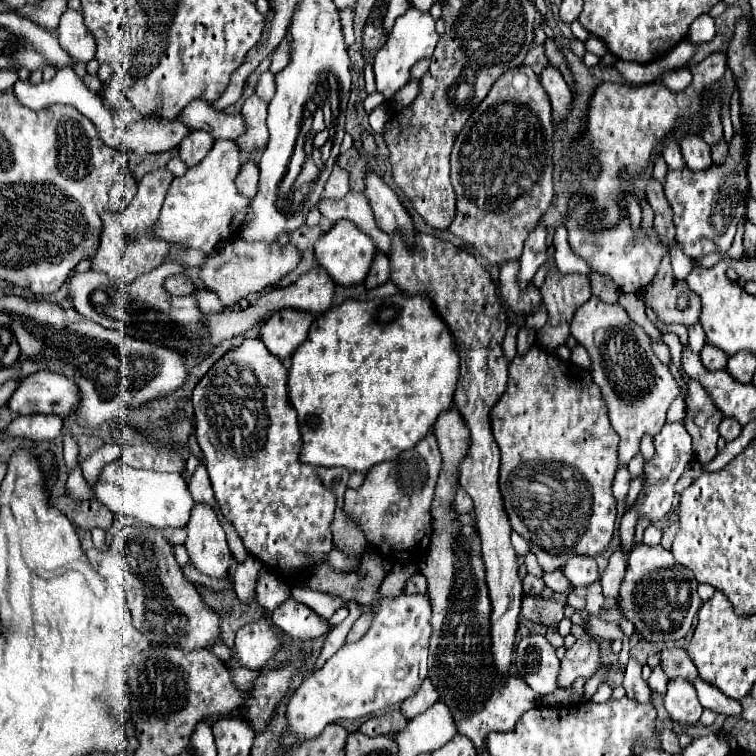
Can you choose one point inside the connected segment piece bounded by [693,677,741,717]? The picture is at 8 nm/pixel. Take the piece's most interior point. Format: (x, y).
(712, 698)

